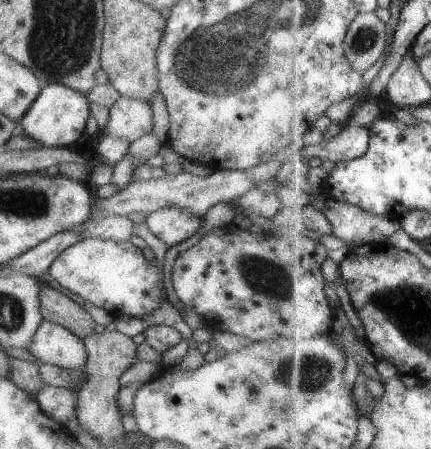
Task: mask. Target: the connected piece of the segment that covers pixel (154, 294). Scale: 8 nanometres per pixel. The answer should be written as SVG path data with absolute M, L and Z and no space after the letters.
M86 238L61 251L48 272L64 289L106 309L114 318L148 315L166 298L163 274L156 261L148 263L142 250L130 241Z

